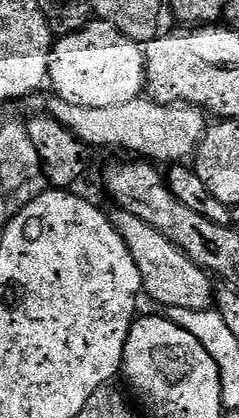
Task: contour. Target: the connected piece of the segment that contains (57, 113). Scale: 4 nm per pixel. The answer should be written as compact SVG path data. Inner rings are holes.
M34 94L28 97L27 104L37 108L33 110L44 109L48 115L54 116L90 149L130 148L138 157L161 166L188 161L196 153L207 127L206 113L194 104L156 104L154 100L138 98L122 102L119 106L102 106L98 110L96 106L71 106L71 102L63 102L55 94L50 95L50 100L45 104L43 97Z

